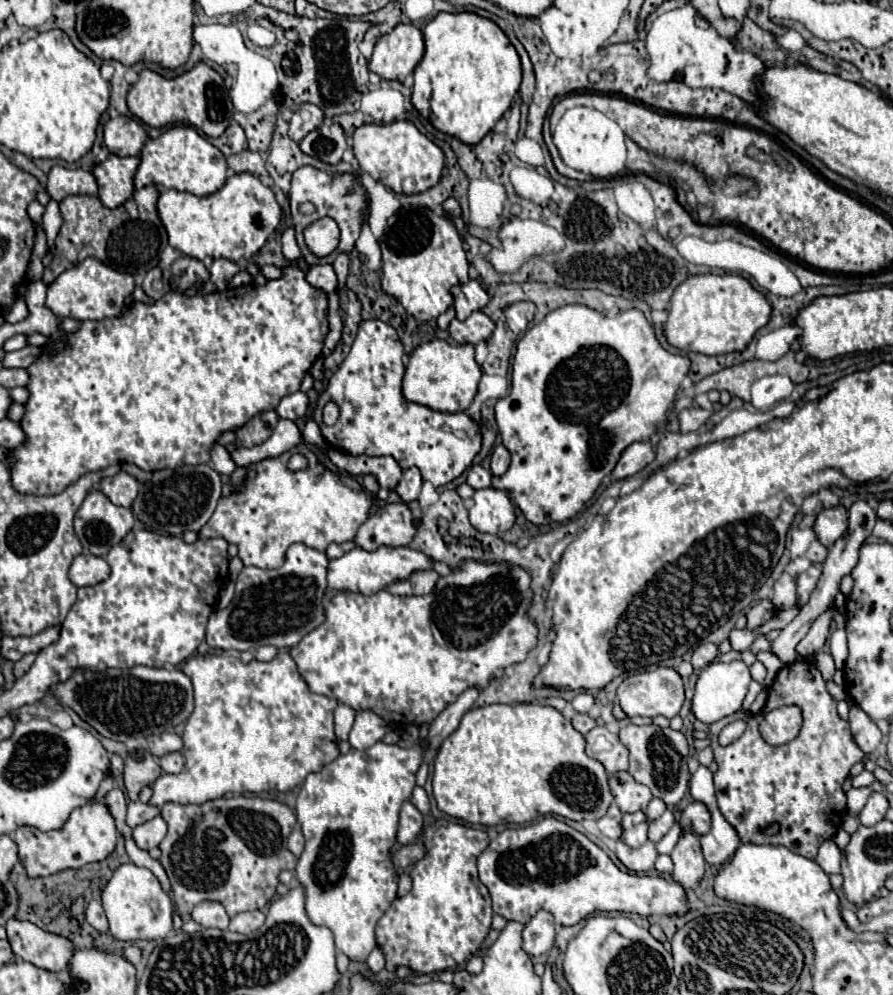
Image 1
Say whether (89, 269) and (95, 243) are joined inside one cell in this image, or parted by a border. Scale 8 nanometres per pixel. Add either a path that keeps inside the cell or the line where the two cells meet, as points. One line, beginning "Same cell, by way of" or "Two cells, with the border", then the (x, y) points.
Two cells, with the border (53, 284), (62, 272), (72, 269), (76, 264), (83, 262), (89, 257), (98, 258), (106, 266), (129, 274)

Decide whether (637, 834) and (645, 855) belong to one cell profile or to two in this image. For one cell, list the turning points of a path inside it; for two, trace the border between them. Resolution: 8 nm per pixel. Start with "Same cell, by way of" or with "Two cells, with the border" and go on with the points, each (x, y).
Two cells, with the border (622, 838), (623, 841), (630, 848), (639, 848), (640, 846), (643, 846), (649, 839)

